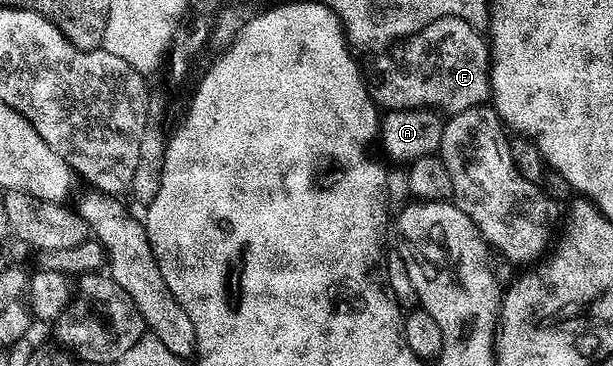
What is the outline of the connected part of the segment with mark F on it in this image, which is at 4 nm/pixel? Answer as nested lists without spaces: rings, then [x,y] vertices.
[[[441,17],[428,23],[401,43],[389,46],[390,57],[382,61],[382,69],[369,74],[368,88],[375,105],[383,110],[429,109],[442,115],[468,111],[474,105],[491,100],[490,95],[490,46],[487,38],[477,33],[471,22],[459,17]]]

